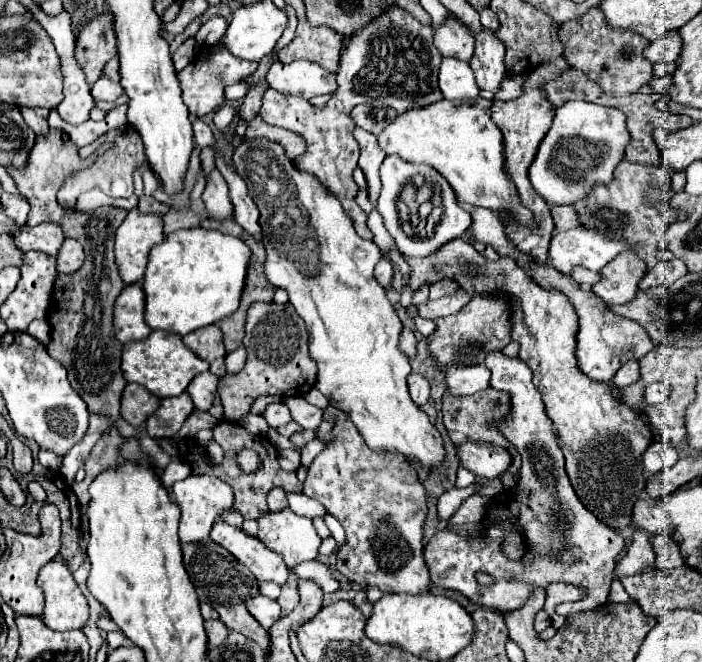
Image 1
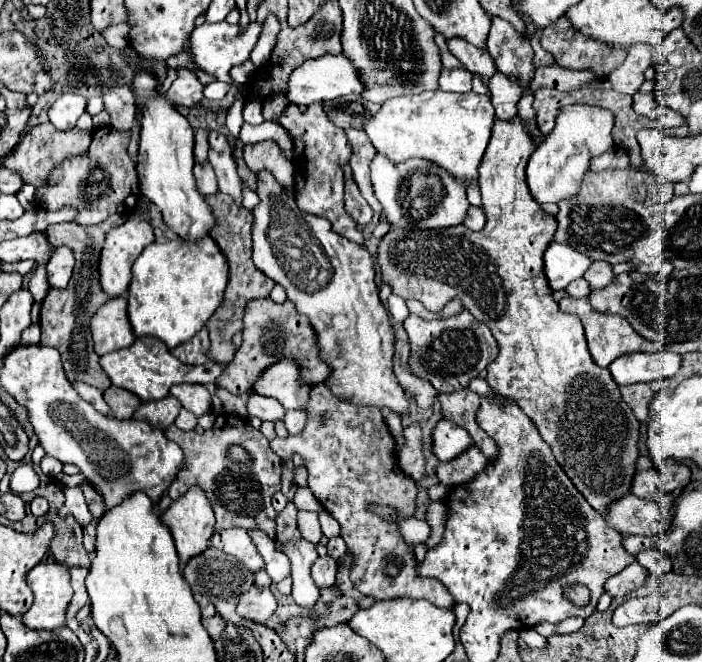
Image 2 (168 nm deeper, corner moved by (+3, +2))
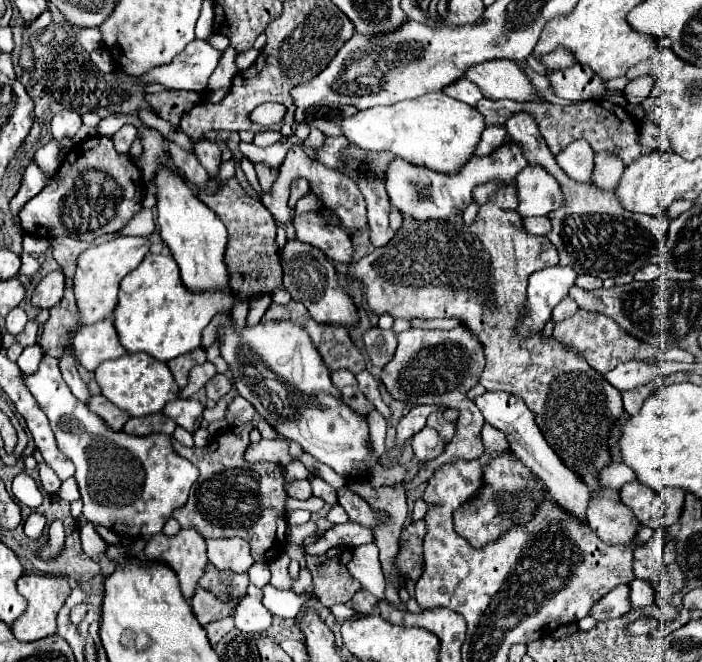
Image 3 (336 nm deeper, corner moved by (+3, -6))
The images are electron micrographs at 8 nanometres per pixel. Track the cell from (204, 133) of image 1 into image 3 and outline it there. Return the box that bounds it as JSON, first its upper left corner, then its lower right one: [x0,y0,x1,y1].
[193,139,221,177]

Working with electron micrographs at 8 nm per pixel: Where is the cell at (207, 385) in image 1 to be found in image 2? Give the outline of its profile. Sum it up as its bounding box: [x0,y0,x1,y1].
[171,383,211,417]

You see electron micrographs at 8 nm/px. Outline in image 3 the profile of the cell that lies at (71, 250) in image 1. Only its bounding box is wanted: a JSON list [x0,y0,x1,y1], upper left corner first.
[31,271,65,309]

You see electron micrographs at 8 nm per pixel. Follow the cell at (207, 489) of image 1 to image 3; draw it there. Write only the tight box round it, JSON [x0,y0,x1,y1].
[143,529,207,601]

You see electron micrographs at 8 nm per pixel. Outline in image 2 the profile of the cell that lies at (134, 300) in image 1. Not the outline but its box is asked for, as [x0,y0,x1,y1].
[91,297,135,355]

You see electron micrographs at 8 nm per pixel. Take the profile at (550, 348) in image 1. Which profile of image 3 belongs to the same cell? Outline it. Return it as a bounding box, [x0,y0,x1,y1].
[347,183,623,489]

